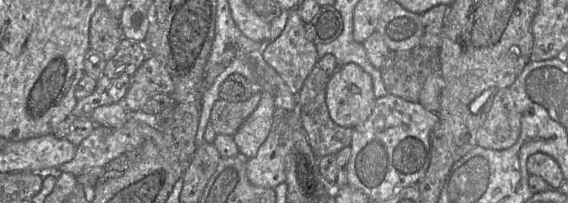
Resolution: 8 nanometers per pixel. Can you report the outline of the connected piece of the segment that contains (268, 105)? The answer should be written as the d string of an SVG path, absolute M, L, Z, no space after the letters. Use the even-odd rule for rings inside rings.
M261 91L259 105L233 135L239 153L248 159L254 157L272 130L274 118L274 96L269 91Z

